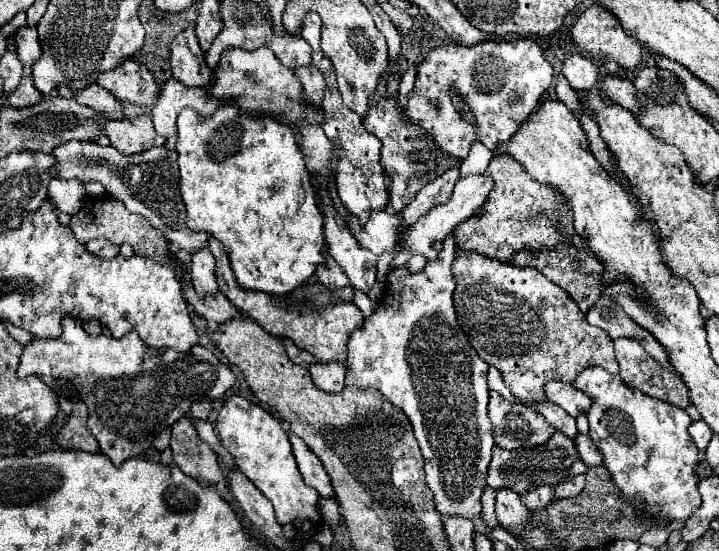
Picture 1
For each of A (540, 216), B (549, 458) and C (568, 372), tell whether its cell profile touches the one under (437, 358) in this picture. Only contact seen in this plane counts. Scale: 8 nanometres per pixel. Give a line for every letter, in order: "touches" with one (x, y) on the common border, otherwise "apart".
A: touches (455, 243)
B: touches (489, 464)
C: touches (456, 316)

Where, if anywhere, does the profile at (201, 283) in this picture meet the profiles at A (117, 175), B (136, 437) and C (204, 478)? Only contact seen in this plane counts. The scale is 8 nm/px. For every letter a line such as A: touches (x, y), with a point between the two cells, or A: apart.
A: touches (197, 250)
B: apart
C: apart

